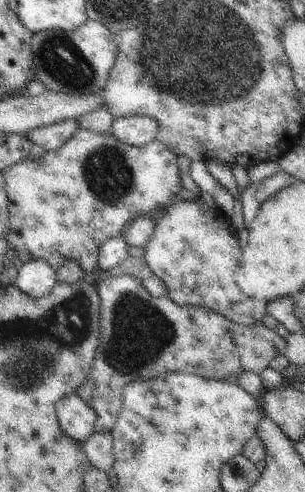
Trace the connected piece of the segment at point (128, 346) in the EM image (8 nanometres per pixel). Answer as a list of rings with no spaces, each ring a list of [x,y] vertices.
[[[111,274],[99,283],[97,294],[101,298],[100,342],[89,378],[79,386],[76,393],[97,414],[94,430],[100,433],[112,432],[123,406],[123,388],[132,382],[157,378],[165,372],[177,370],[206,379],[227,380],[229,377],[238,377],[242,372],[261,374],[269,368],[274,358],[285,356],[286,340],[262,322],[241,326],[209,308],[181,308],[169,297],[152,296],[145,289],[142,280],[128,274]]]

